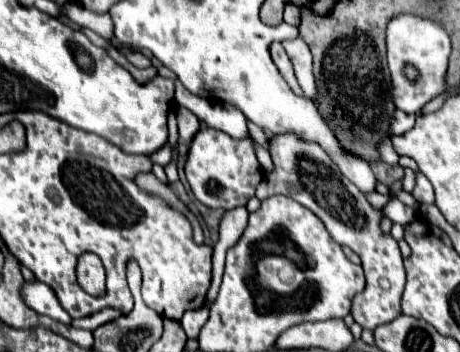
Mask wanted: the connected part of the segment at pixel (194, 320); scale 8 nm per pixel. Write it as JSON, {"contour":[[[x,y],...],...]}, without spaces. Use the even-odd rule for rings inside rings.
{"contour":[[[202,306],[198,312],[186,312],[180,320],[186,336],[198,336],[206,318],[208,318],[208,308],[206,306]]]}

